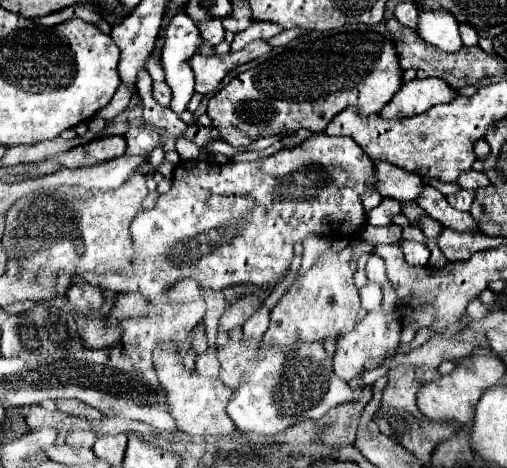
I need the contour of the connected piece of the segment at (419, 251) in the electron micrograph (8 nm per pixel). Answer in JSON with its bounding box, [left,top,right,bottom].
[400,241,430,267]

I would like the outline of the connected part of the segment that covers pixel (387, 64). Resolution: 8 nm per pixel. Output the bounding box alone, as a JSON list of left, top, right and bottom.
[208,31,402,147]

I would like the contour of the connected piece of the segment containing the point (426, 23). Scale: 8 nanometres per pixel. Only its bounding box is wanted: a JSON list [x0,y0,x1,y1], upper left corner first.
[418,9,464,53]

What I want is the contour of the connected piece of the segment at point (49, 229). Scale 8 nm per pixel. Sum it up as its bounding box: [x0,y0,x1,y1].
[2,173,148,275]

